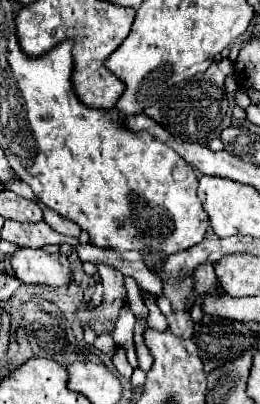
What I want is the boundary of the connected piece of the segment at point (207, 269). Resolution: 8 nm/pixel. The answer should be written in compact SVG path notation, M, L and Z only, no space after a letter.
M205 262L201 266L197 266L195 270L195 282L197 282L197 290L199 296L205 292L211 292L215 288L215 270L211 262Z

